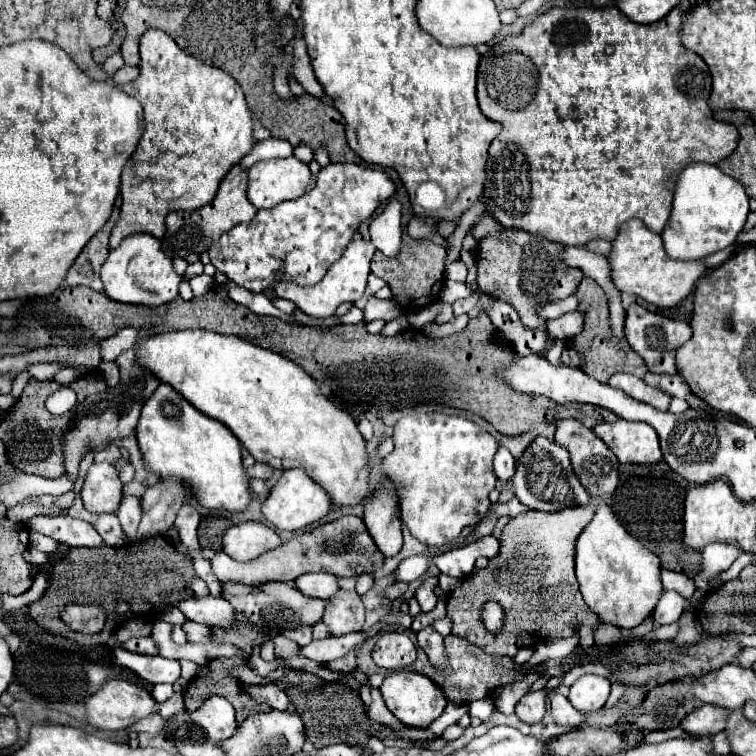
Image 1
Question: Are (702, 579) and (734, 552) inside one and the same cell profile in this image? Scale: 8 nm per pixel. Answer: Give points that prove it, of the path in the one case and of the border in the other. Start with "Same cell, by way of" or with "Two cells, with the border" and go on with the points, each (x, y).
Same cell, by way of (715, 561)

